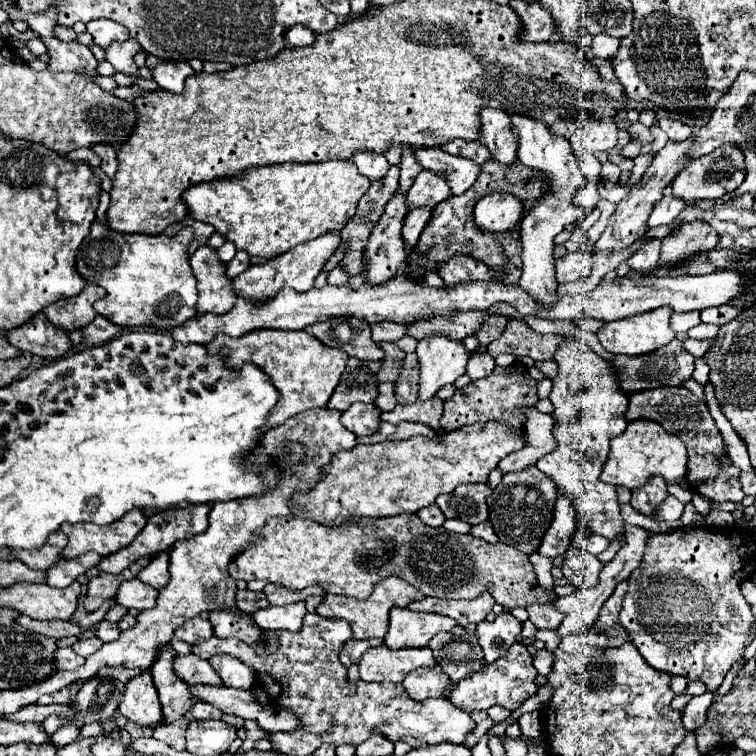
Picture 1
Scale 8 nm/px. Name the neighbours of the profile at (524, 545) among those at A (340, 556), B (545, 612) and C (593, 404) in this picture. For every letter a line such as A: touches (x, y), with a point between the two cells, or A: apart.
A: touches (513, 546)
B: apart
C: touches (548, 478)

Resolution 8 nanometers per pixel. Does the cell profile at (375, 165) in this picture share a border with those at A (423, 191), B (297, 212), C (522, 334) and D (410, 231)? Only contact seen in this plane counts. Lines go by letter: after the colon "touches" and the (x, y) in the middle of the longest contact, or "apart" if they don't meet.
A: apart
B: touches (360, 172)
C: apart
D: apart

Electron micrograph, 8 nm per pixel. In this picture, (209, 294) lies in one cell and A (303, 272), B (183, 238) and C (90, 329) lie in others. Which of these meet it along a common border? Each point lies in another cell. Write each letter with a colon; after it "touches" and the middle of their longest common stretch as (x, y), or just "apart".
A: touches (233, 290)
B: touches (196, 283)
C: apart

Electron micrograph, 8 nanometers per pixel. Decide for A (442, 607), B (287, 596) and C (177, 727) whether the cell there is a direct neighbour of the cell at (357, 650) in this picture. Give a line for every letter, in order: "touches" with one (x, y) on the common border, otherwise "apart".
A: apart
B: apart
C: apart

